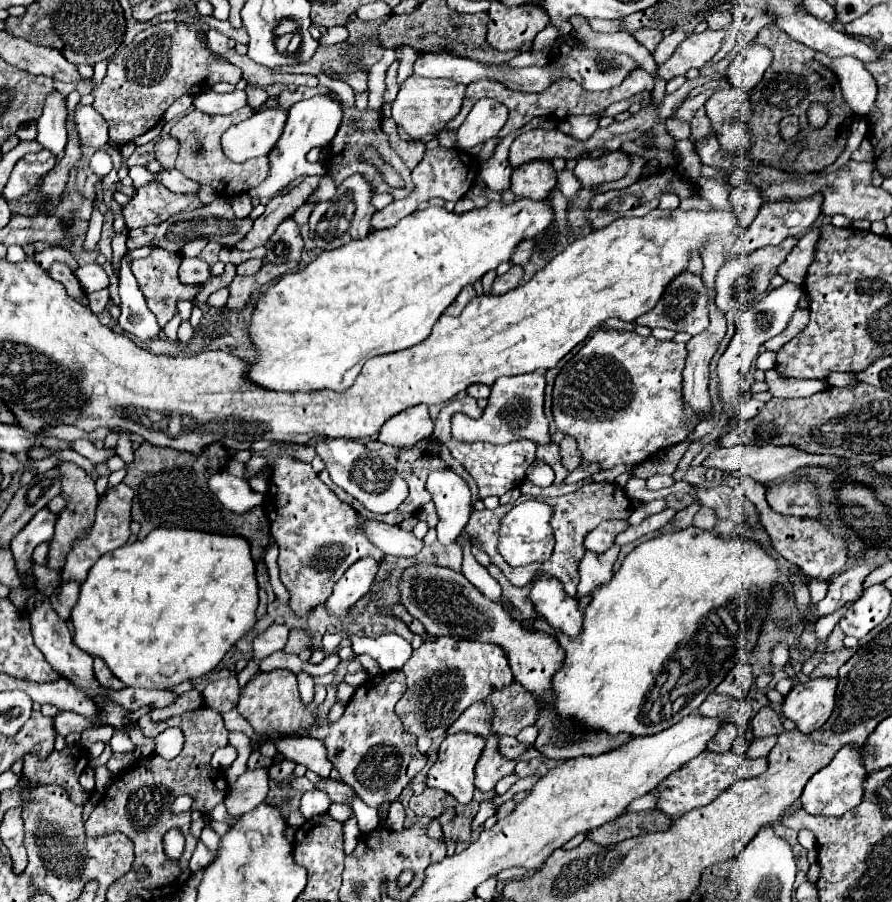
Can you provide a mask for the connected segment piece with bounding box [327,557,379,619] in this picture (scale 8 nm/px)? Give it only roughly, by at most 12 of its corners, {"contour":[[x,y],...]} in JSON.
{"contour":[[363,557],[335,585],[327,605],[345,617],[371,589],[379,561]]}

